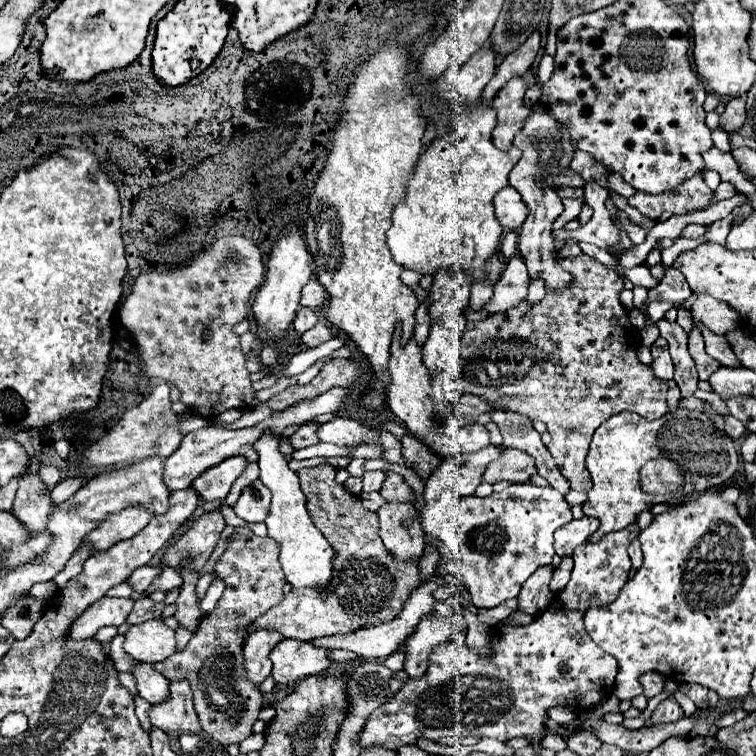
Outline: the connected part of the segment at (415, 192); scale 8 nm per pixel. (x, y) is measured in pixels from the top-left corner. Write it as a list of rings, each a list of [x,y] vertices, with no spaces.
[[[473,105],[473,107],[469,107],[469,111],[465,111],[463,117],[457,117],[457,119],[453,121],[453,129],[451,129],[449,133],[445,133],[445,135],[433,139],[433,141],[423,149],[423,153],[419,155],[417,165],[415,165],[415,169],[413,169],[413,175],[411,175],[411,179],[409,179],[407,185],[405,185],[405,199],[395,205],[393,215],[391,215],[393,225],[391,225],[389,231],[387,231],[387,245],[389,245],[391,255],[393,255],[393,259],[395,259],[397,263],[401,263],[401,265],[405,265],[405,267],[409,267],[409,269],[417,269],[417,271],[423,273],[423,275],[427,275],[427,273],[433,275],[433,271],[437,271],[439,267],[453,267],[453,271],[461,271],[461,269],[463,269],[463,271],[469,271],[469,275],[473,277],[473,281],[483,279],[483,265],[485,265],[487,257],[491,257],[493,253],[497,253],[497,249],[499,249],[499,239],[501,239],[501,223],[497,223],[497,217],[495,217],[495,213],[493,213],[493,197],[495,197],[497,191],[501,191],[503,187],[509,185],[509,171],[513,169],[513,165],[517,163],[517,159],[521,157],[521,149],[517,149],[515,145],[511,145],[509,151],[501,151],[501,149],[495,147],[493,135],[491,135],[493,129],[495,129],[495,123],[497,123],[497,109],[495,109],[495,107]]]

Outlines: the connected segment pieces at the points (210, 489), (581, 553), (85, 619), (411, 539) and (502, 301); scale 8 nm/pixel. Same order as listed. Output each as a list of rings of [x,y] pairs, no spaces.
[[[229,457],[221,461],[217,467],[211,467],[209,471],[203,471],[193,485],[197,487],[197,493],[203,501],[217,501],[225,499],[235,479],[247,469],[249,461],[245,457]]]
[[[637,525],[625,527],[625,531],[613,531],[613,535],[605,535],[601,543],[583,543],[573,553],[573,573],[567,587],[557,595],[555,605],[535,617],[529,625],[497,625],[493,627],[493,651],[491,657],[477,657],[465,641],[451,639],[437,647],[429,657],[429,669],[421,679],[407,679],[405,687],[397,691],[397,695],[381,705],[367,719],[365,727],[359,735],[361,749],[381,747],[397,751],[403,745],[415,745],[417,739],[425,737],[429,741],[453,739],[453,737],[493,737],[499,741],[509,741],[513,737],[531,737],[533,745],[539,747],[539,739],[545,731],[547,709],[555,705],[573,707],[577,711],[585,711],[601,703],[613,693],[613,681],[617,675],[617,661],[599,649],[597,643],[587,635],[583,627],[583,613],[589,607],[603,607],[617,599],[621,587],[629,579],[631,561],[627,555],[629,543],[639,535]]]
[[[103,597],[101,601],[95,601],[71,627],[73,639],[85,639],[93,637],[101,627],[105,625],[123,625],[129,611],[133,609],[131,597]]]
[[[387,503],[377,511],[379,535],[395,559],[421,557],[425,537],[413,503]]]
[[[517,253],[507,261],[507,267],[501,279],[495,283],[495,291],[489,303],[483,305],[483,311],[501,313],[509,307],[515,307],[523,297],[527,297],[527,287],[529,271],[525,271],[525,261],[521,259],[521,253]]]

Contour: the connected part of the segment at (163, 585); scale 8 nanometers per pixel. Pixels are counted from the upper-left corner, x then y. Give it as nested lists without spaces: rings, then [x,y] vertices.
[[[164,567],[162,568],[159,577],[157,577],[157,579],[155,579],[155,581],[153,581],[153,583],[149,586],[149,589],[147,589],[144,592],[144,596],[149,597],[152,594],[152,592],[154,592],[157,589],[170,591],[176,587],[181,587],[182,584],[183,584],[183,580],[172,579],[171,567]]]

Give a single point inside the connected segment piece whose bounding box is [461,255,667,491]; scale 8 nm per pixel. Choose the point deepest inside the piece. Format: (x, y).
(569, 361)

